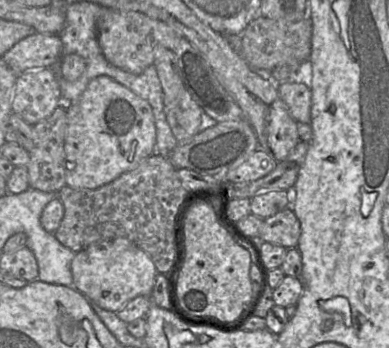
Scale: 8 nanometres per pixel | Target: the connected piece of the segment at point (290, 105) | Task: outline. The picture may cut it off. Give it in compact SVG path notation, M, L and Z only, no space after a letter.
M275 82L280 98L298 123L310 124L312 92L310 87L291 82Z

